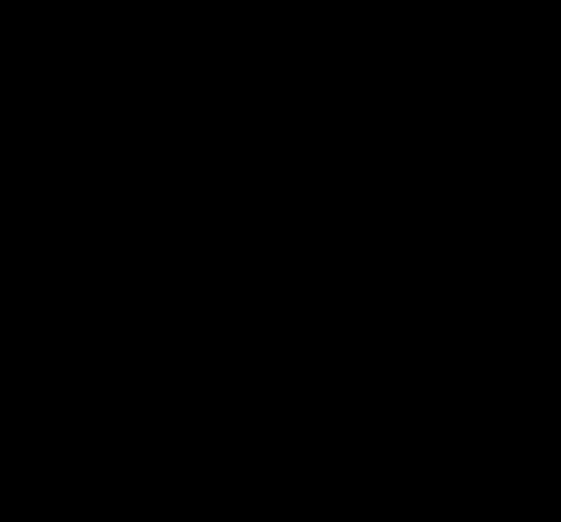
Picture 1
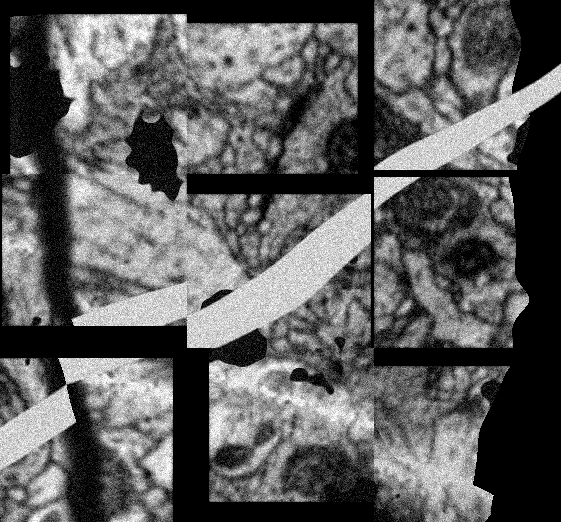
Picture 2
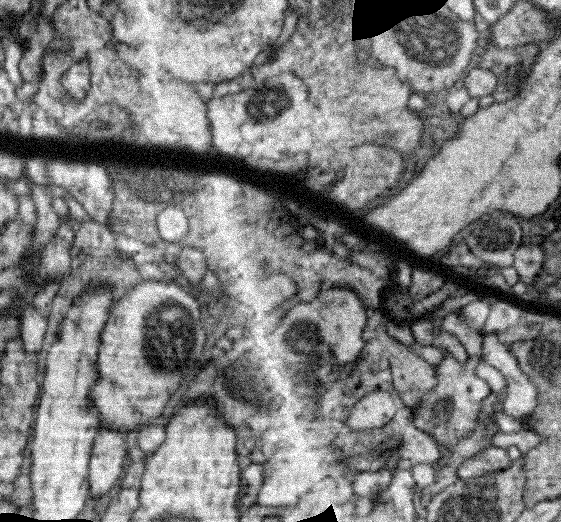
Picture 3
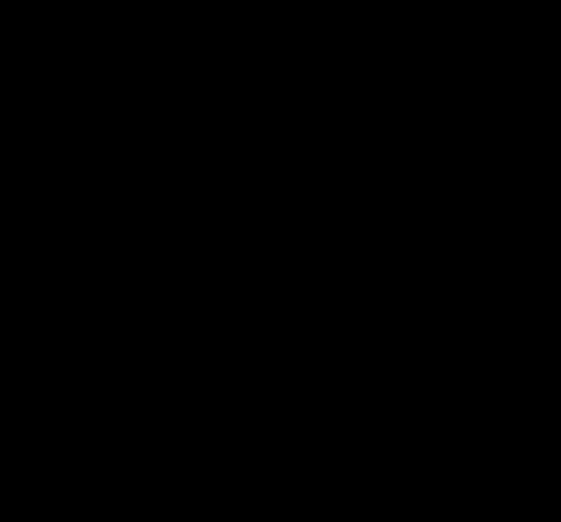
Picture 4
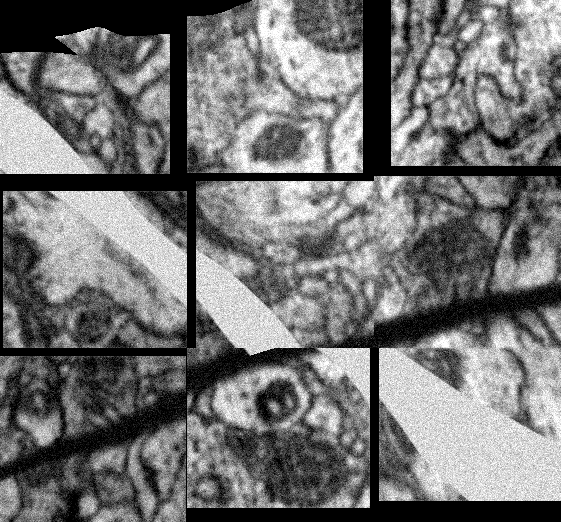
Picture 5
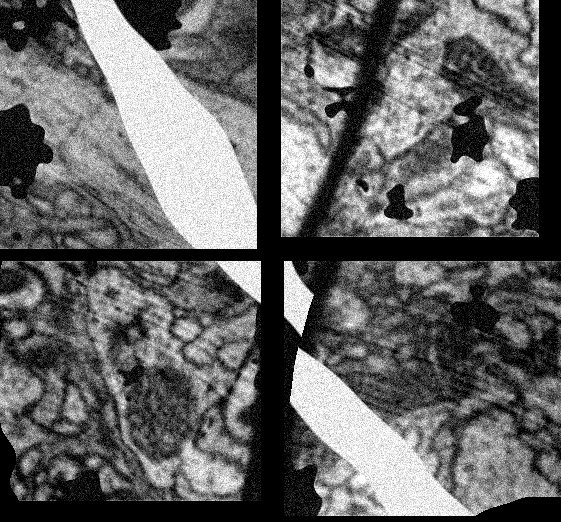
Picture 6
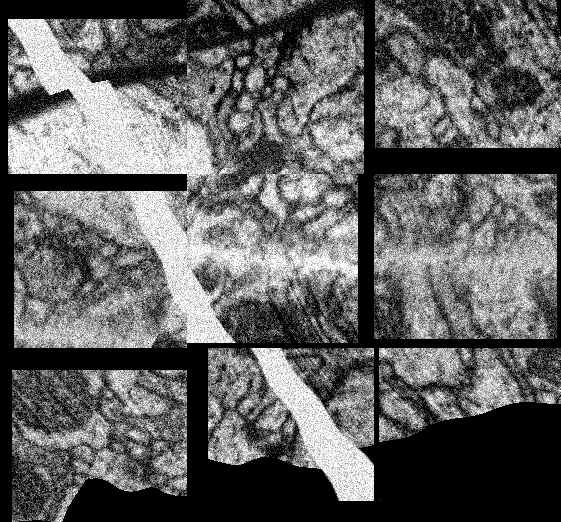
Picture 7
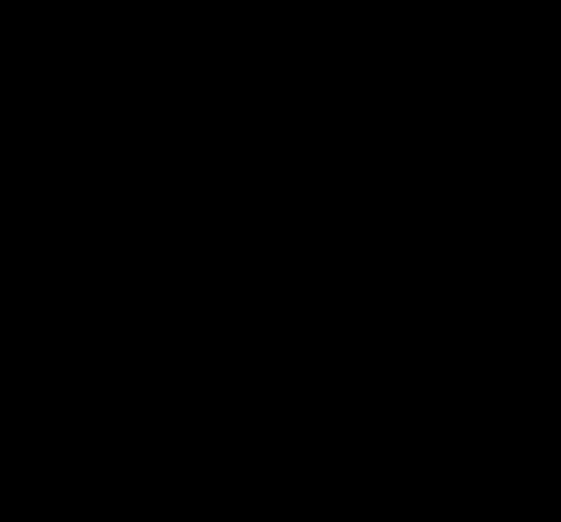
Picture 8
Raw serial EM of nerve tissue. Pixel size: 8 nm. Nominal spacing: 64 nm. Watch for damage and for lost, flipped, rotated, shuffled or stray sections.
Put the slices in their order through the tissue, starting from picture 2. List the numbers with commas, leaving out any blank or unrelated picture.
2, 7, 6, 3, 5

